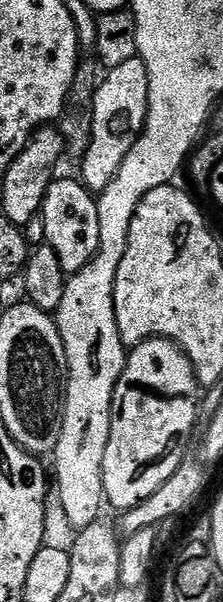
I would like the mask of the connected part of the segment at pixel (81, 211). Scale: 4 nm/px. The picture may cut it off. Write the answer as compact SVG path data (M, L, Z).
M53 178L50 189L46 189L42 218L45 223L47 246L58 253L65 276L77 275L94 257L98 249L98 205L97 196L84 186L79 178Z

